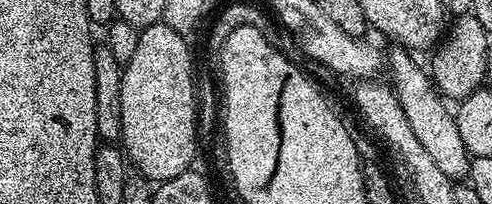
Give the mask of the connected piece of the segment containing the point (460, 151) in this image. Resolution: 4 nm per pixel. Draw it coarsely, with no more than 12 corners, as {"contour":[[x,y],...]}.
{"contour":[[405,48],[387,52],[414,137],[453,181],[470,156],[455,114]]}

